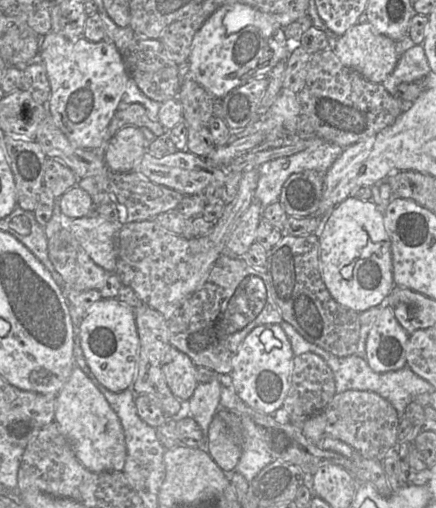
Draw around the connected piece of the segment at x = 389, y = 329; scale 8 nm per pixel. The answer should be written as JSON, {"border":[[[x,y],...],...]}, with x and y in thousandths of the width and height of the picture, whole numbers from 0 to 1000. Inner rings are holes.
{"border":[[[876,604],[846,650],[837,709],[862,734],[931,720],[938,657],[913,636],[894,604]]]}

